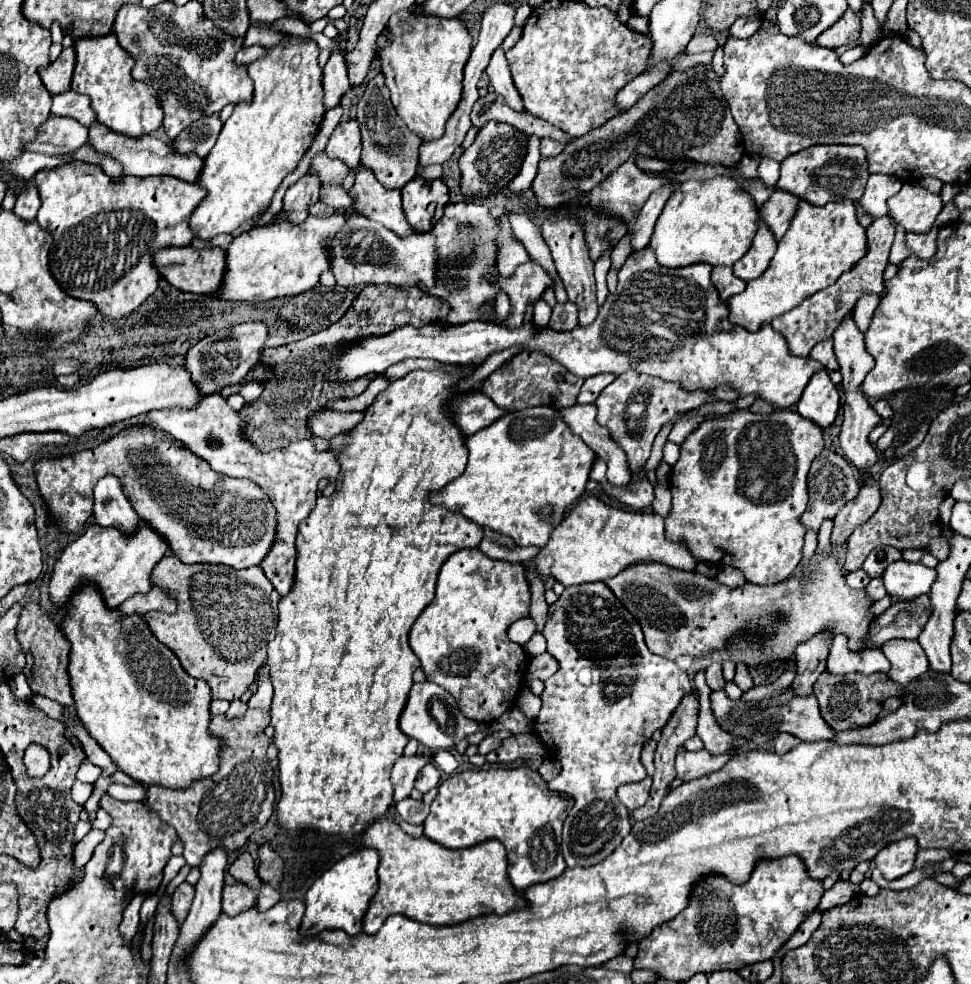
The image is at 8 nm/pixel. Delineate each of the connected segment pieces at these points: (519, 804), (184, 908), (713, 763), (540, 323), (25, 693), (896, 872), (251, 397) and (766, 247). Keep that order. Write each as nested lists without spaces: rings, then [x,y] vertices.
[[[528,767],[468,769],[462,773],[454,773],[440,783],[440,793],[432,801],[430,815],[424,821],[424,835],[448,849],[466,849],[474,847],[476,843],[484,843],[488,839],[498,839],[506,847],[510,883],[516,891],[524,891],[530,885],[554,879],[566,869],[566,863],[560,855],[560,835],[568,805],[572,807],[574,801],[548,791],[542,777]]]
[[[180,883],[172,895],[172,913],[176,915],[176,921],[178,925],[184,923],[186,915],[188,915],[188,907],[194,899],[194,887],[190,883]]]
[[[682,751],[676,757],[676,773],[682,781],[692,781],[722,769],[730,759],[730,753],[712,755],[708,751]]]
[[[540,299],[540,301],[536,302],[534,305],[534,326],[537,329],[547,327],[551,314],[552,308],[545,302],[545,300]]]
[[[16,675],[16,677],[12,679],[10,687],[12,687],[12,693],[16,693],[16,697],[20,697],[22,701],[24,701],[24,699],[30,699],[30,697],[32,697],[30,685],[26,683],[26,679],[24,679],[22,675]]]
[[[904,837],[900,841],[894,841],[894,843],[886,845],[884,849],[880,849],[878,855],[874,857],[874,863],[888,881],[894,881],[914,869],[916,851],[918,851],[916,839]]]
[[[248,383],[240,389],[240,395],[246,399],[246,401],[256,401],[260,395],[262,395],[262,385],[256,385],[256,383]]]
[[[760,221],[760,227],[758,227],[758,233],[754,237],[750,251],[734,263],[732,271],[736,277],[744,281],[752,281],[768,269],[774,253],[776,253],[776,241],[772,239],[772,233],[768,231],[768,227]]]

